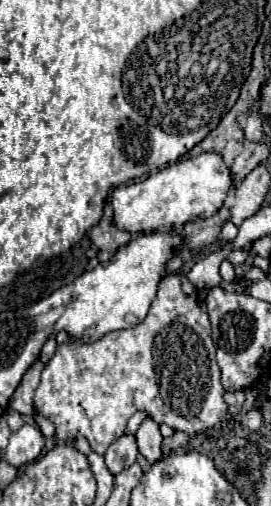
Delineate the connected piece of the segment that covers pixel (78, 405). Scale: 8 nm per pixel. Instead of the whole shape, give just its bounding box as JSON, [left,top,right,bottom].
[34,274,228,456]

